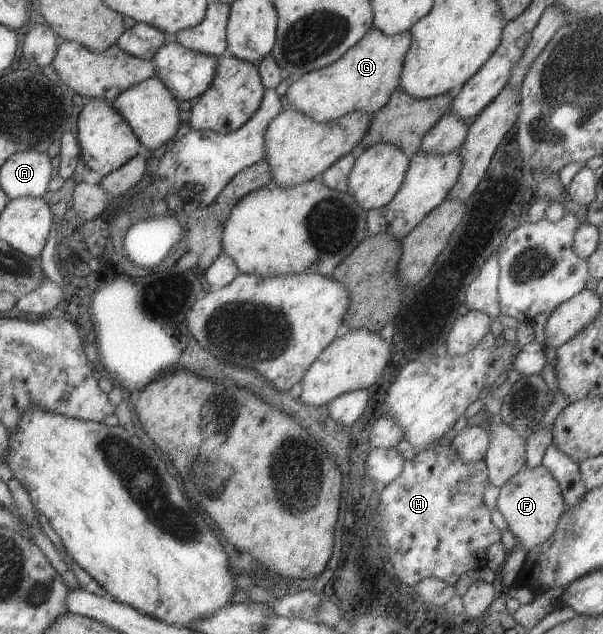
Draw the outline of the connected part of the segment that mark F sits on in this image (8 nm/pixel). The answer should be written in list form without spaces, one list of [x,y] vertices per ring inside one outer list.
[[[541,464],[531,469],[523,467],[523,469],[519,470],[513,477],[510,477],[503,483],[499,488],[496,509],[504,517],[507,523],[506,528],[513,533],[516,543],[521,545],[527,553],[527,551],[541,545],[541,543],[547,541],[547,539],[553,535],[557,522],[566,507],[560,492],[559,484],[553,479],[549,470]]]

